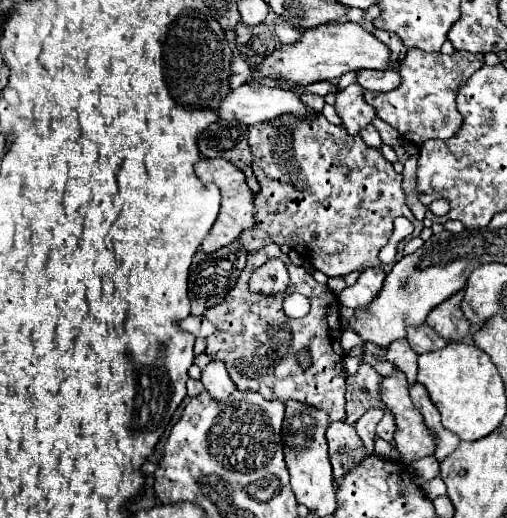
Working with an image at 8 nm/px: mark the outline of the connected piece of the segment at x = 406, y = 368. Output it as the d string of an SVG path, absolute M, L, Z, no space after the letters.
M398 339L394 341L388 351L386 351L386 361L394 363L404 375L406 381L412 385L412 381L416 381L416 369L418 369L418 355L408 347L406 339Z

